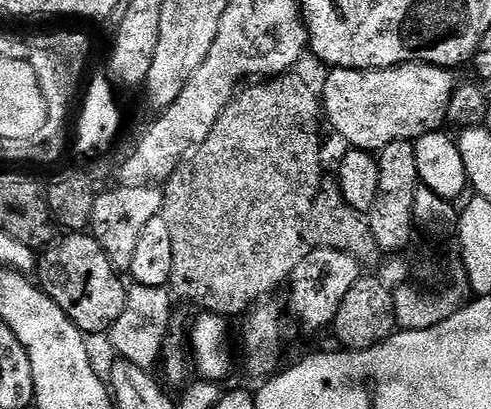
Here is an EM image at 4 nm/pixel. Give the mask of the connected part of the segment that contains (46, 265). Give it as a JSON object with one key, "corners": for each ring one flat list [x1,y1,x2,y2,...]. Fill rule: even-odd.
{"corners":[[67,234,56,239,38,257,37,273,38,287,46,292,75,325,84,332,110,333,112,326,121,318,125,310,125,302,129,291,128,285,123,285,124,277,116,272,109,258,105,258,105,250,90,234]]}

